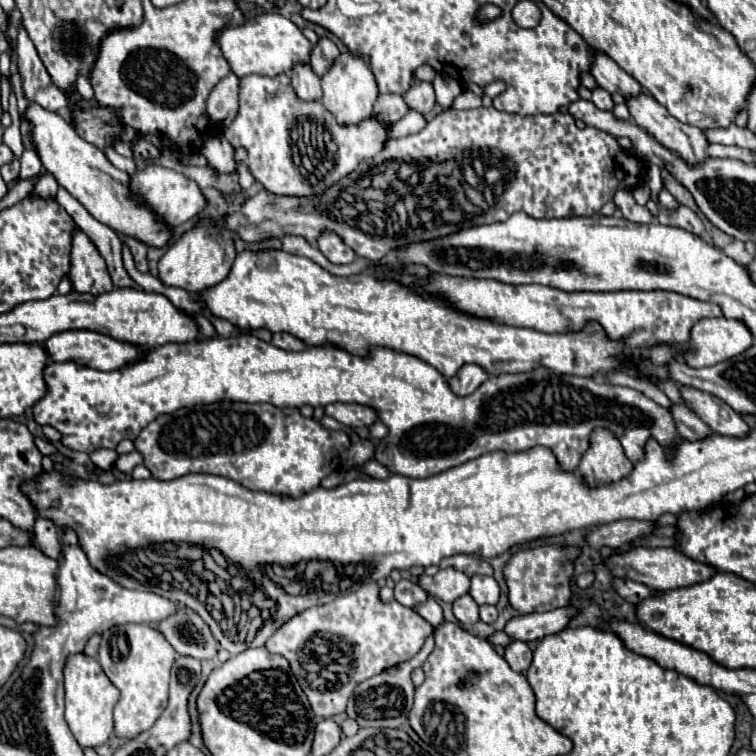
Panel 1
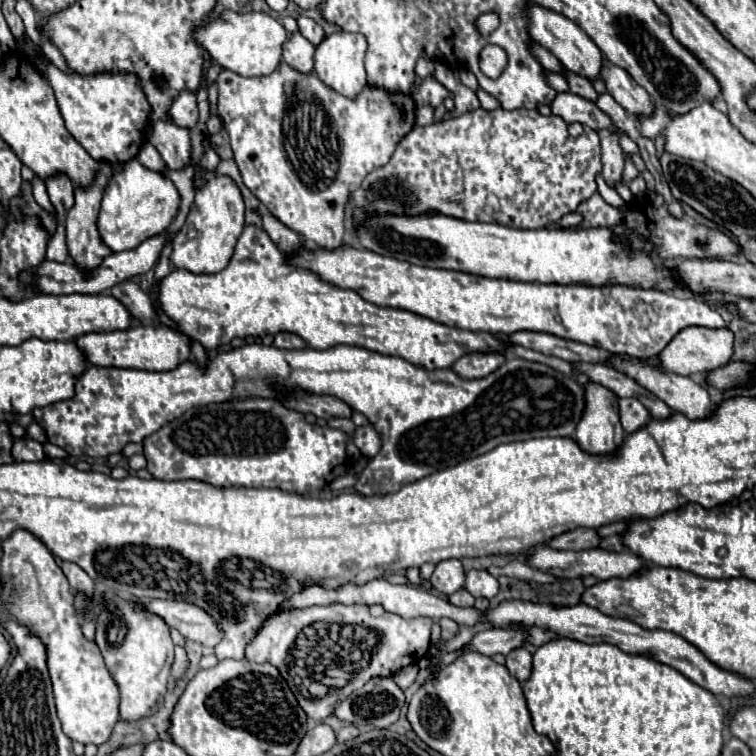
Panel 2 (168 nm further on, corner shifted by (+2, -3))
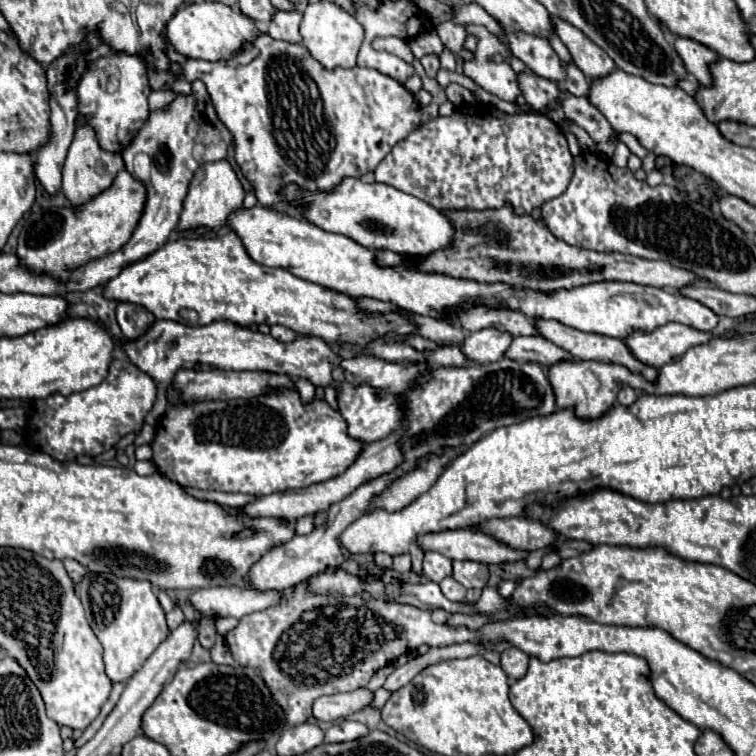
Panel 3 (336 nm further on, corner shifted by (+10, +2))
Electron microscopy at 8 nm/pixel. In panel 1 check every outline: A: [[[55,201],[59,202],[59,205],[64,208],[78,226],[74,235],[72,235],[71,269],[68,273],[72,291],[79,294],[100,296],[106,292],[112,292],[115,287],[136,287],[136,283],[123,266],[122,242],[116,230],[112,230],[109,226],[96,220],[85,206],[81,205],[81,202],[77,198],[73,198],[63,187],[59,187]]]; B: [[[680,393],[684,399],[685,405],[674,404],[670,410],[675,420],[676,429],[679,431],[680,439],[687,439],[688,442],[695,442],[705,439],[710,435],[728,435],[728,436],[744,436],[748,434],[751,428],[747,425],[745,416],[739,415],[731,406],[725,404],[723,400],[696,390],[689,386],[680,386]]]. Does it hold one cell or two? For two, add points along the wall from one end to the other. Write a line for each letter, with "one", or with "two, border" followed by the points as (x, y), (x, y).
A: two, border (78, 229), (94, 243), (105, 263), (110, 280), (116, 286)
B: two, border (685, 405), (694, 411), (716, 433)

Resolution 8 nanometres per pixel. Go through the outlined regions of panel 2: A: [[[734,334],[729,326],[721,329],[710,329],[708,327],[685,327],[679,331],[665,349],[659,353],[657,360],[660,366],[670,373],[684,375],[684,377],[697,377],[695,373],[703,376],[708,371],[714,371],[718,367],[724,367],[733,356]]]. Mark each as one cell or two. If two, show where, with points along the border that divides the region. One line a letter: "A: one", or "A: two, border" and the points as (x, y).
A: one

